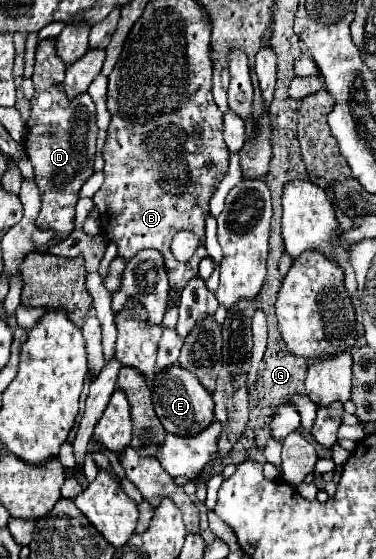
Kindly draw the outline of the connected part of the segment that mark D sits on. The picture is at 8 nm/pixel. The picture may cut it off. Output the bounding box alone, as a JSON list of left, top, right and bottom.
[24,40,96,240]

